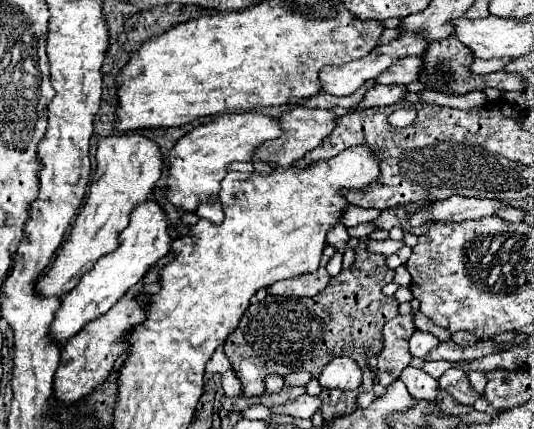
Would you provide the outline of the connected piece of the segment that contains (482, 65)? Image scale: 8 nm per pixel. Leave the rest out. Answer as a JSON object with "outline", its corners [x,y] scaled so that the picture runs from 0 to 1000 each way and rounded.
{"outline":[[[942,133],[942,138],[890,138],[886,152],[882,152],[882,166],[893,170],[893,175],[919,170],[919,166],[938,166],[942,152],[949,152],[949,142],[957,142],[957,138],[953,133]]]}

